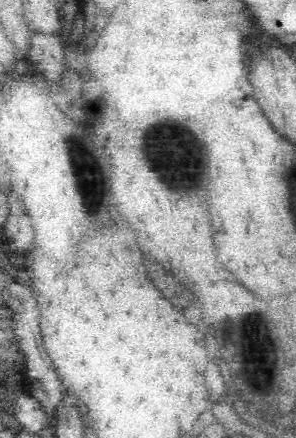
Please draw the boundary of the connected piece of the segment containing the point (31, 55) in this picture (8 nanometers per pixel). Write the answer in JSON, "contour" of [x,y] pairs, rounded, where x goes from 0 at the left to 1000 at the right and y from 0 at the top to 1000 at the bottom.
{"contour":[[[101,68],[81,146],[88,137],[108,142],[115,151],[128,151],[128,164],[162,185],[179,185],[220,153],[220,121],[206,80]]]}

